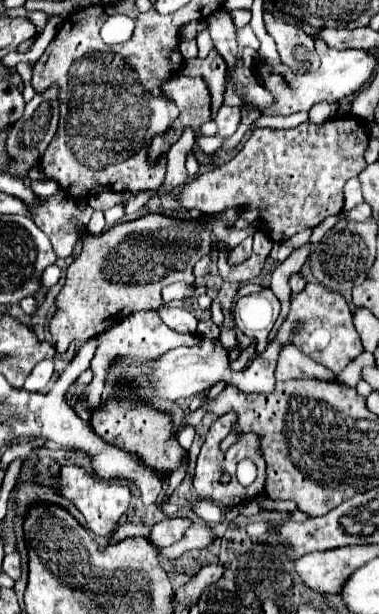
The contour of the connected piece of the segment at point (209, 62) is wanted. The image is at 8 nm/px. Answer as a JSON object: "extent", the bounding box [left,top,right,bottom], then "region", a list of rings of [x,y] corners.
{"extent":[181,51,225,119],"region":[[[211,51],[205,59],[189,59],[183,61],[181,73],[187,77],[201,77],[211,93],[211,119],[217,117],[219,107],[223,105],[223,91],[225,91],[225,61],[217,51]]]}

